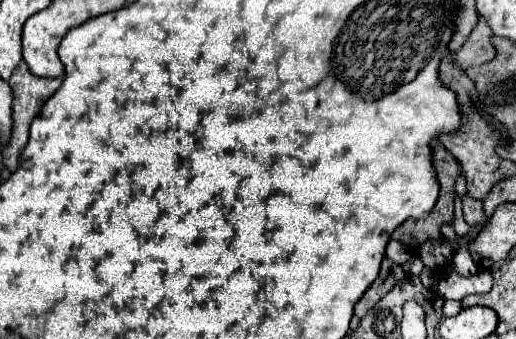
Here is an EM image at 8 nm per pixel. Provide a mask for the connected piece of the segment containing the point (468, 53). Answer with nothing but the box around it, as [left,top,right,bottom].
[454,18,496,70]

